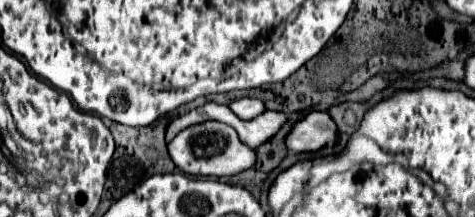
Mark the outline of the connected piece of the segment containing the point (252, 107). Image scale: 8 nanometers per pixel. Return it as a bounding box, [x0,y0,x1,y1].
[229,97,265,119]

